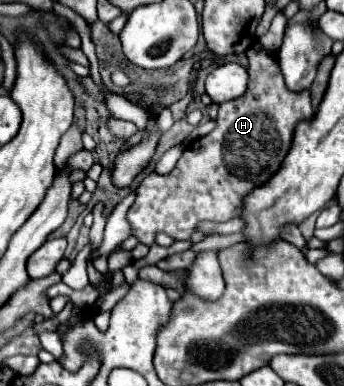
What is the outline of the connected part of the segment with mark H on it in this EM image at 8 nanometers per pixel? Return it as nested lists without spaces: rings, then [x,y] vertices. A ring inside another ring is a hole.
[[[247,50],[247,58],[249,90],[241,98],[219,106],[217,126],[207,136],[185,146],[173,172],[167,176],[151,172],[141,180],[137,198],[127,210],[131,234],[135,234],[139,242],[151,246],[157,232],[165,232],[173,240],[189,240],[201,220],[231,220],[243,196],[281,166],[297,122],[313,116],[309,90],[291,92],[285,86],[279,60],[269,54],[269,50]]]

